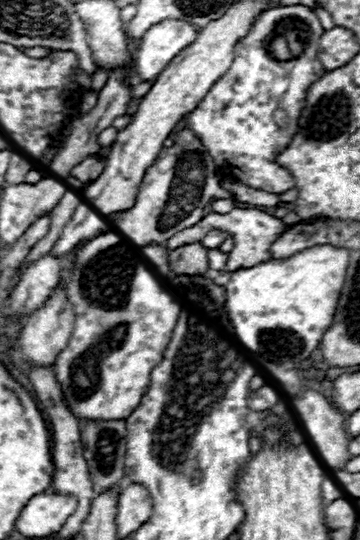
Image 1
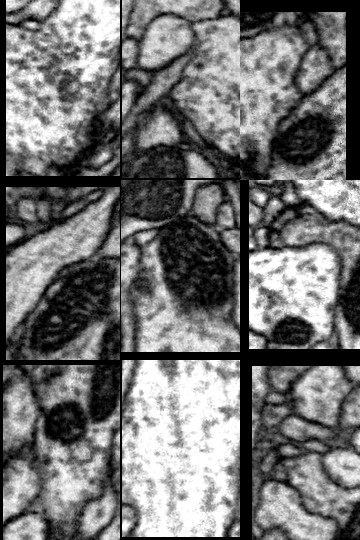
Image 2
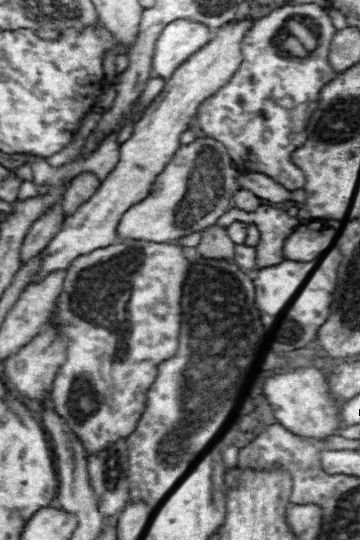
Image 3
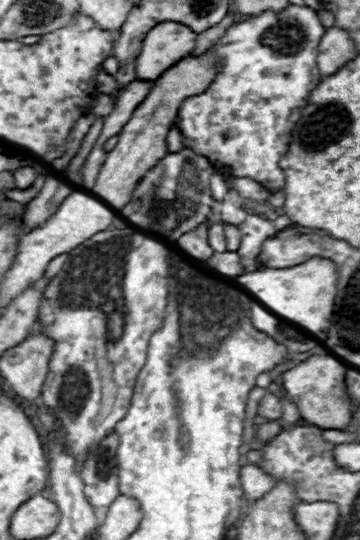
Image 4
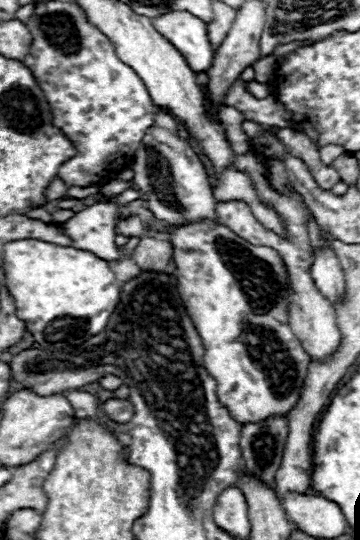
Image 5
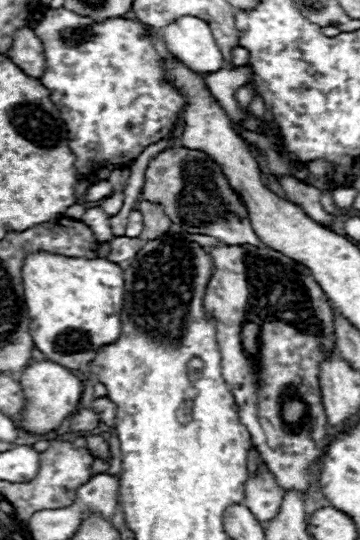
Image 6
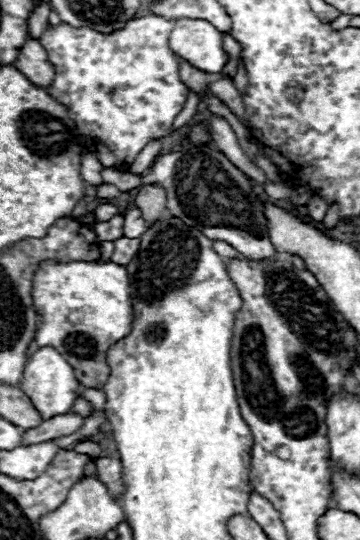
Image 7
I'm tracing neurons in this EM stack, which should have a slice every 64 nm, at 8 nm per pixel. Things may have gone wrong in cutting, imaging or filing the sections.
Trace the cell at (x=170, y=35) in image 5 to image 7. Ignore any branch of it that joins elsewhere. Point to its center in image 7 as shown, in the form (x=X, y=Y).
(x=196, y=42)

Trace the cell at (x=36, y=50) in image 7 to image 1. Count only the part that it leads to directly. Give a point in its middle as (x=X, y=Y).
(x=338, y=47)

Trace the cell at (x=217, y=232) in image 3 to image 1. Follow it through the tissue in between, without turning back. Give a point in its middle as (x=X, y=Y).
(x=193, y=260)

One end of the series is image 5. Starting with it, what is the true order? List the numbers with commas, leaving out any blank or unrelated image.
5, 1, 3, 4, 6, 2, 7

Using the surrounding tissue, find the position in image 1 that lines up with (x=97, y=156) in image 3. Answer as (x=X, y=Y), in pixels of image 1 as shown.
(x=80, y=162)

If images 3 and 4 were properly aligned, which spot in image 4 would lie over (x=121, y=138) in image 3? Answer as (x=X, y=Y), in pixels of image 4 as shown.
(x=108, y=146)

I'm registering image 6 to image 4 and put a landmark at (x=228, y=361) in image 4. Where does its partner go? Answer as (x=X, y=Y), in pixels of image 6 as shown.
(x=136, y=370)

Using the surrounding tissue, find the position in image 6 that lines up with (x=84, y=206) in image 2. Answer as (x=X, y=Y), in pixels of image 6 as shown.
(x=280, y=200)

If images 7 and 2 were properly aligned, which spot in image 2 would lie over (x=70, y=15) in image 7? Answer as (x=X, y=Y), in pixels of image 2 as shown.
(x=275, y=26)

